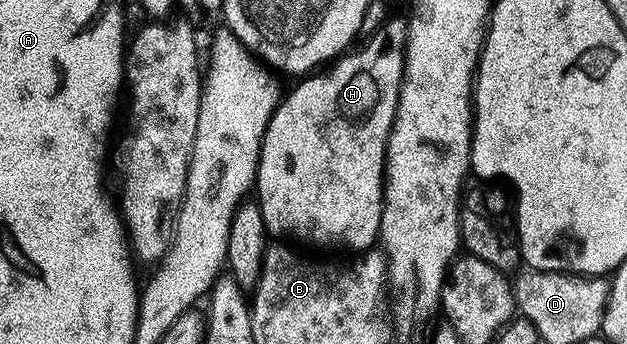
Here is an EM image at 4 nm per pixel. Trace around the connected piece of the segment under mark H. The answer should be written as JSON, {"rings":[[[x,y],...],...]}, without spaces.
{"rings":[[[387,19],[375,36],[362,42],[366,44],[359,43],[353,50],[337,57],[325,70],[299,79],[302,81],[287,96],[285,93],[281,97],[262,139],[256,177],[256,203],[271,237],[303,240],[318,248],[347,248],[354,252],[350,254],[365,253],[379,243],[386,154],[390,131],[398,114],[402,75],[406,73],[407,27],[405,19]]]}

